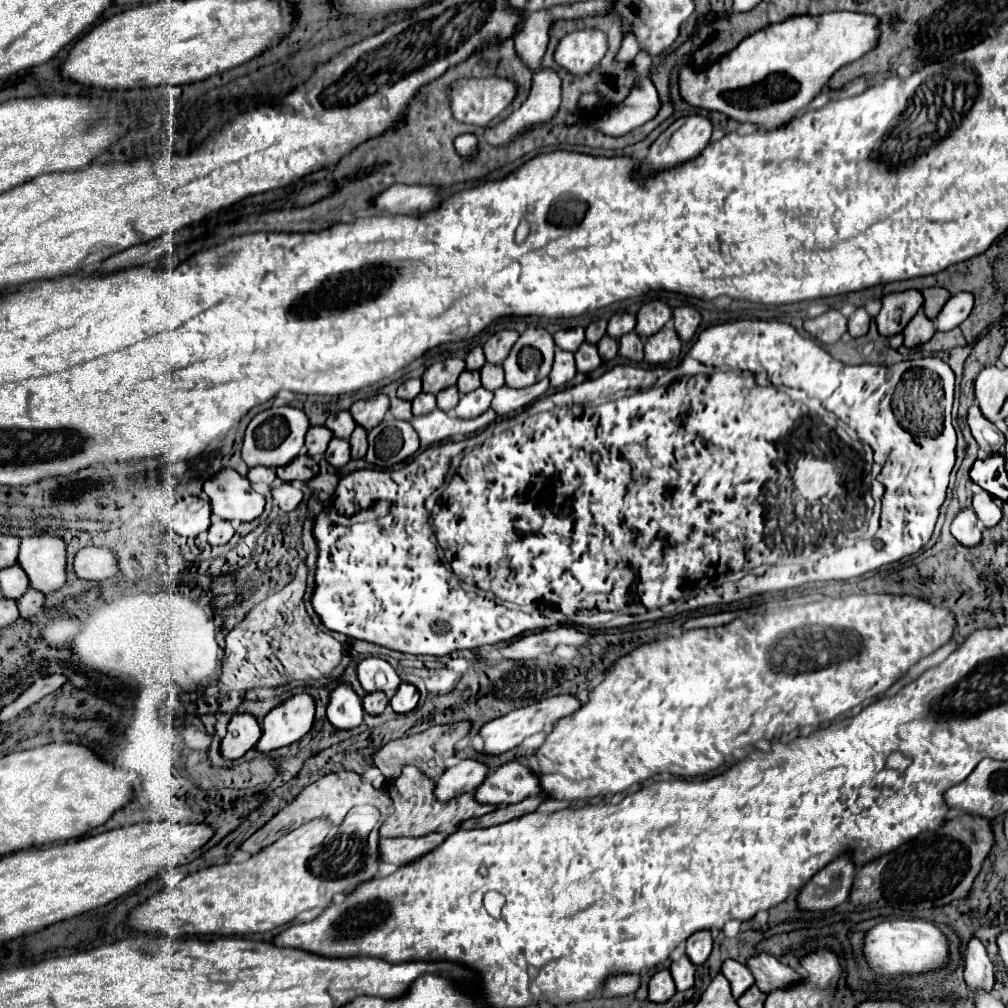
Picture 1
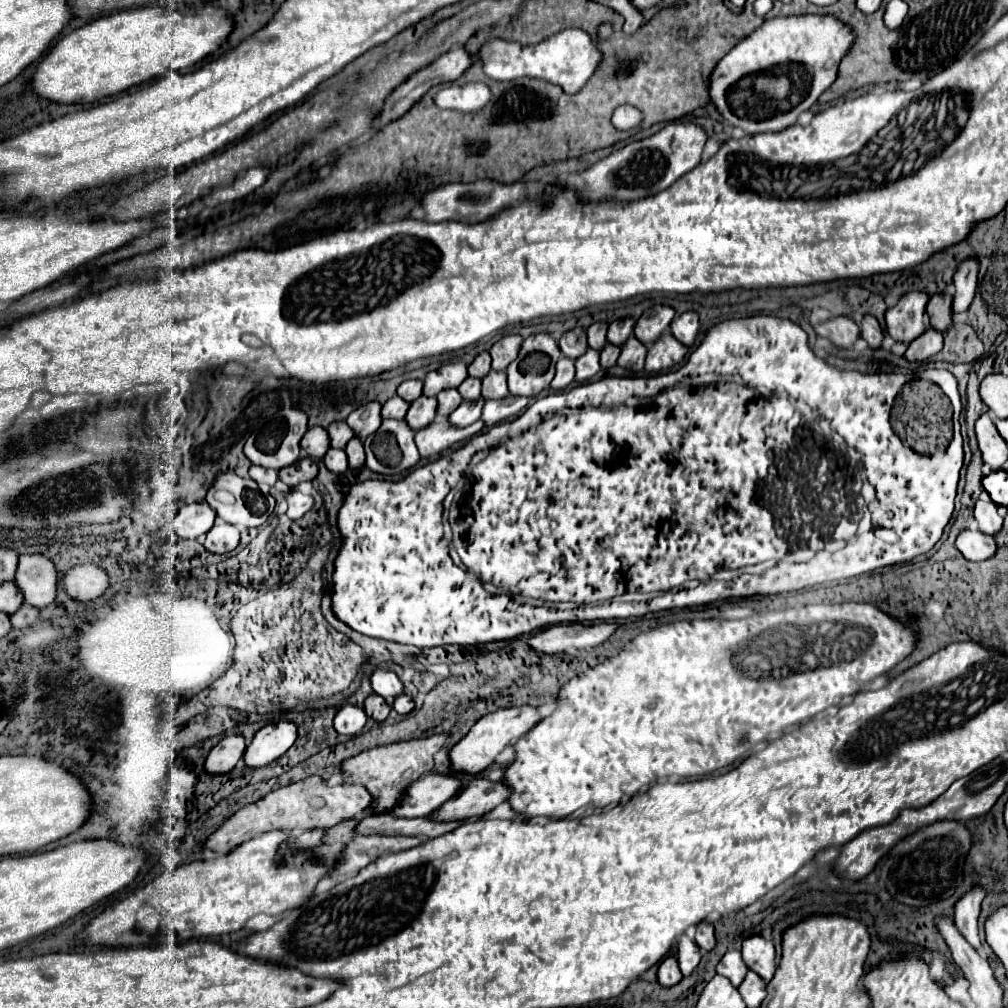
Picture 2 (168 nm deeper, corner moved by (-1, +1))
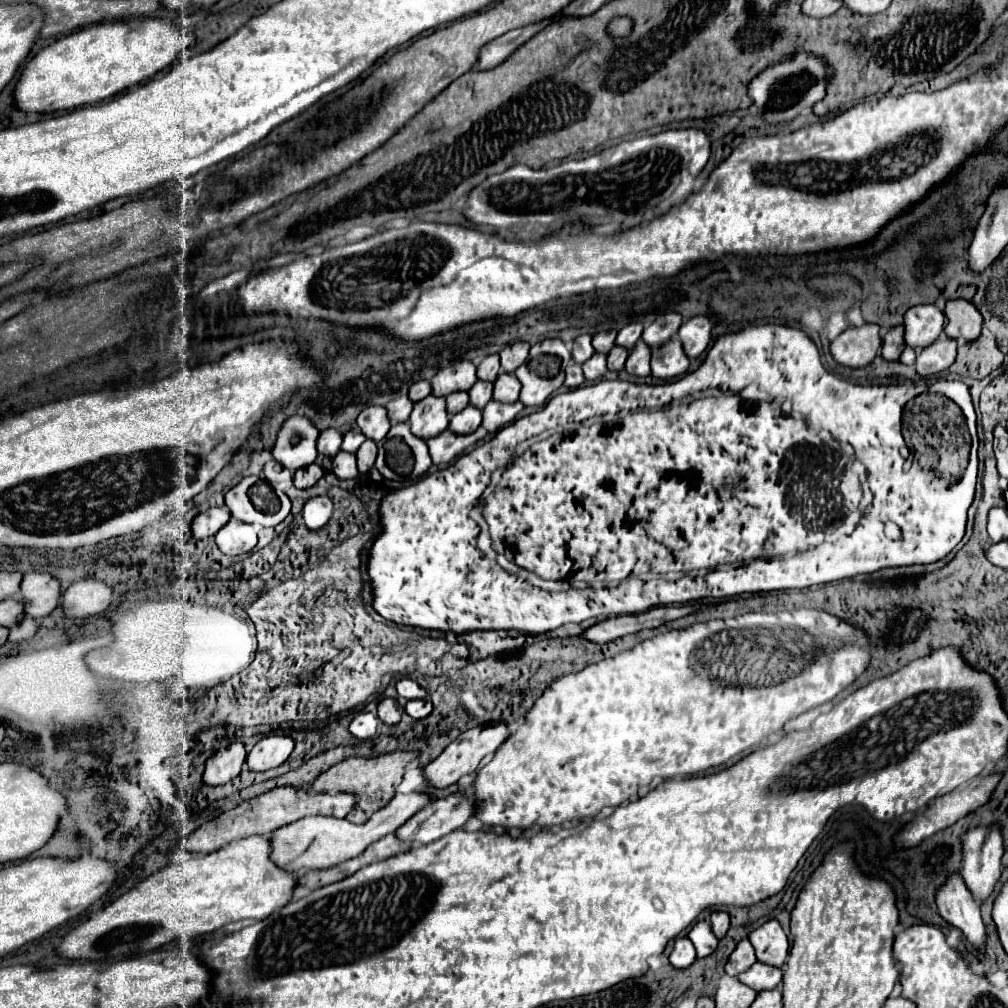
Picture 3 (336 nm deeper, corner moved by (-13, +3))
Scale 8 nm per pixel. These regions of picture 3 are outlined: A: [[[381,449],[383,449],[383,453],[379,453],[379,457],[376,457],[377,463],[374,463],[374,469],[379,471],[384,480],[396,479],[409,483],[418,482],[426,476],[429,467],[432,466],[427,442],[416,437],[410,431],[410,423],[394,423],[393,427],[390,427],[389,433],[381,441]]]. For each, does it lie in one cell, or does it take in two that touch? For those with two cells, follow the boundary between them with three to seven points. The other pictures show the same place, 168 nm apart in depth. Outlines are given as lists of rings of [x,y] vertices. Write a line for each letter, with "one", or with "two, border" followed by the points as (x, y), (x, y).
A: one

